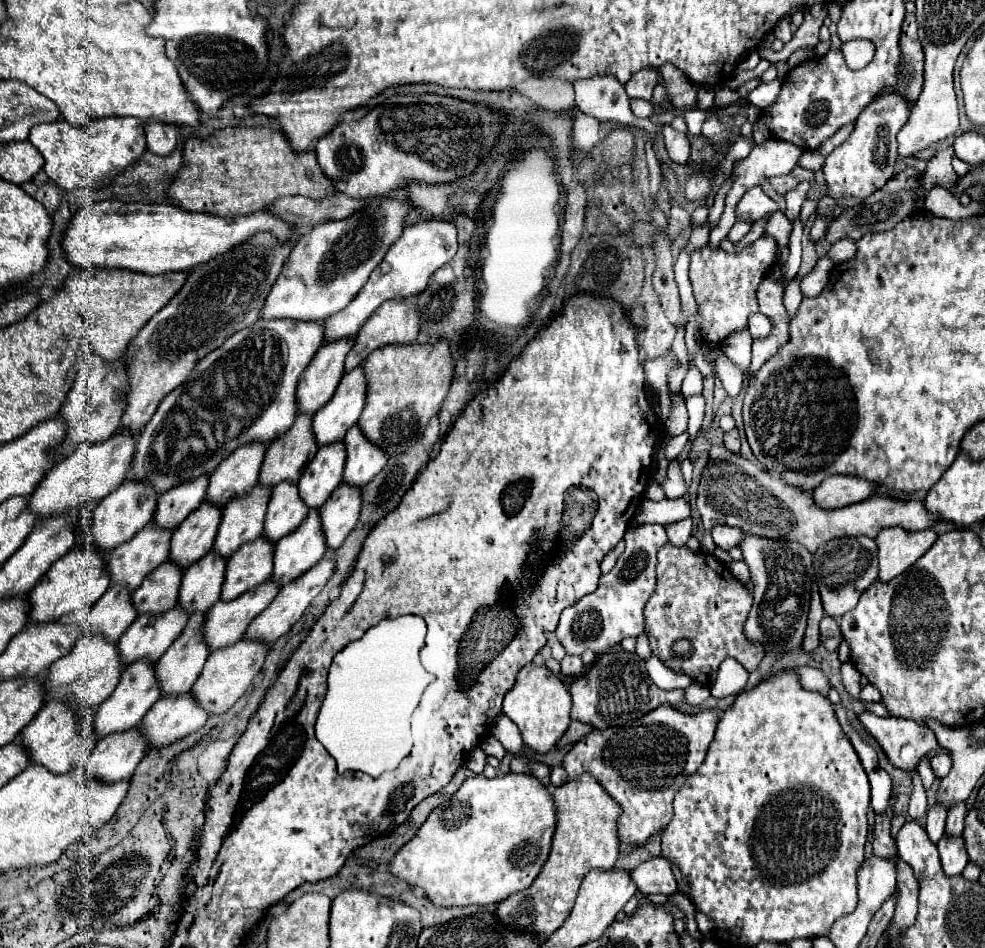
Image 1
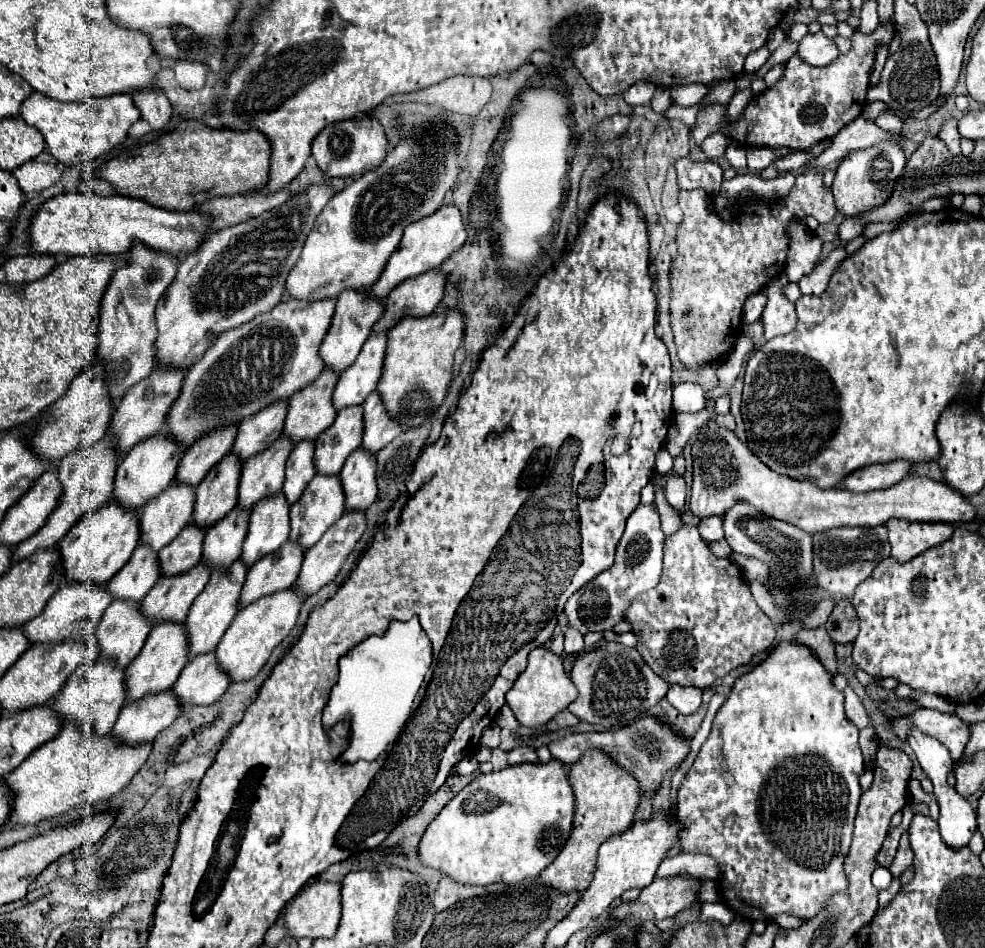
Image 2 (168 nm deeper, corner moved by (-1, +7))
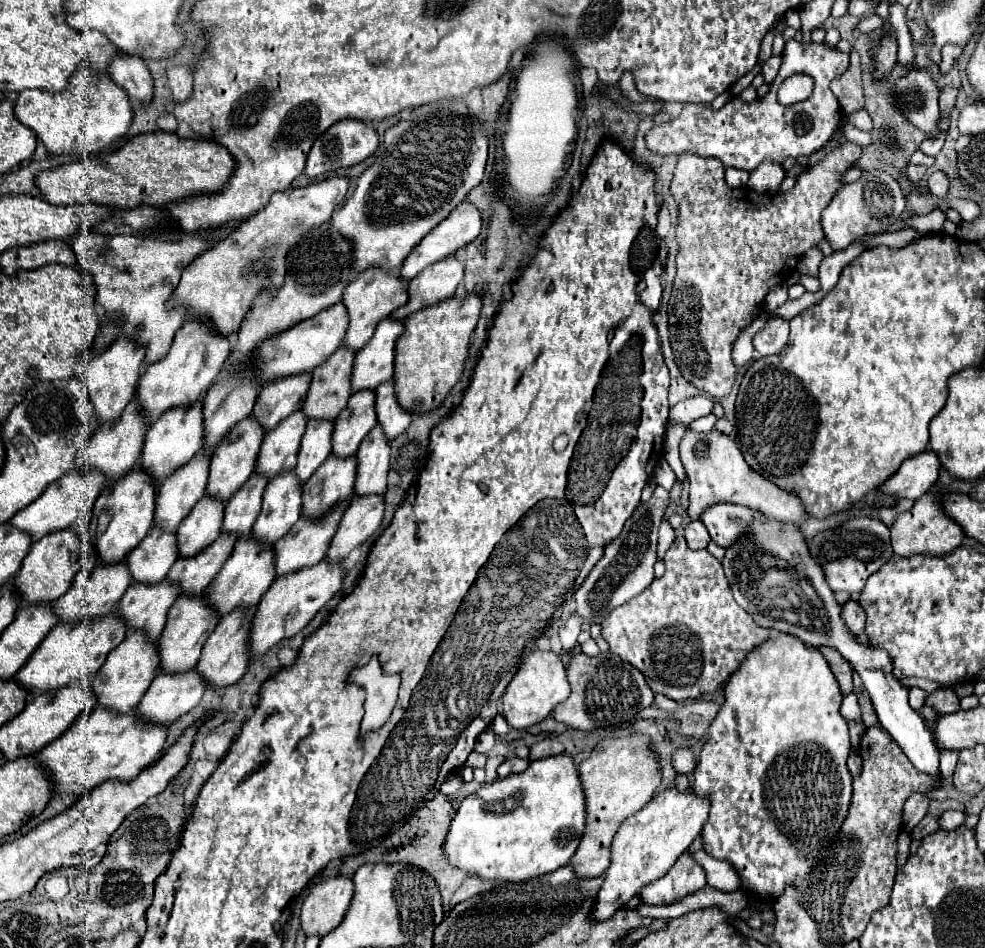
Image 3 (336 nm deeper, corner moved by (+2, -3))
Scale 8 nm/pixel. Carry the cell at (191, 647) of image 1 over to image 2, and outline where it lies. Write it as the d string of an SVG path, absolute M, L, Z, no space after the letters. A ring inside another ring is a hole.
M238 558L236 562L232 562L232 566L228 566L228 570L220 570L220 574L212 574L208 586L200 592L200 596L190 606L190 612L184 622L190 640L190 660L214 650L220 638L224 636L224 632L228 630L228 626L232 624L232 618L238 614L240 590L244 586L246 574L248 574L248 566L244 566Z

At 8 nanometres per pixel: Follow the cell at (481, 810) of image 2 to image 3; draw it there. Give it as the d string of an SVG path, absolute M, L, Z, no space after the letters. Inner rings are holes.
M561 754L535 760L525 772L495 780L491 784L483 784L479 788L479 796L467 796L451 820L441 850L449 866L463 870L471 876L479 876L481 880L523 882L565 866L577 850L577 844L583 836L583 828L585 800L581 792L581 782L577 778L577 766L567 754Z

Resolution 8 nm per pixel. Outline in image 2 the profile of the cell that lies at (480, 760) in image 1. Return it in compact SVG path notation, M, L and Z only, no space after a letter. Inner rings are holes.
M472 756L462 759L455 766L459 775L470 775L479 769L479 762Z

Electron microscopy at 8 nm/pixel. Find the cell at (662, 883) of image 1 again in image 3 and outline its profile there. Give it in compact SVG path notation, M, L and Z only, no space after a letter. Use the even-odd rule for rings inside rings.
M699 844L699 852L693 852L693 860L699 862L703 866L703 870L707 872L707 884L715 890L721 892L731 892L737 890L737 872L733 872L733 866L729 862L723 860L713 860L711 856L705 854L705 850Z

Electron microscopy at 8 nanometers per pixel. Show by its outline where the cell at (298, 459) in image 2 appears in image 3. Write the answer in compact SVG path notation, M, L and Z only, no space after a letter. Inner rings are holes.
M325 420L307 422L295 466L295 474L301 486L329 458L329 432L333 432L333 424L325 424Z

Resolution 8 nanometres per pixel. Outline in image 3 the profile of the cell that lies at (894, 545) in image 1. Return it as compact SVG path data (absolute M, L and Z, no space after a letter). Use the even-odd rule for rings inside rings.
M929 490L925 496L915 500L913 508L899 514L891 526L891 546L897 556L911 558L911 556L933 556L933 558L945 558L949 552L955 552L955 548L961 546L963 530L953 520L949 520L943 510L939 508L939 490Z

